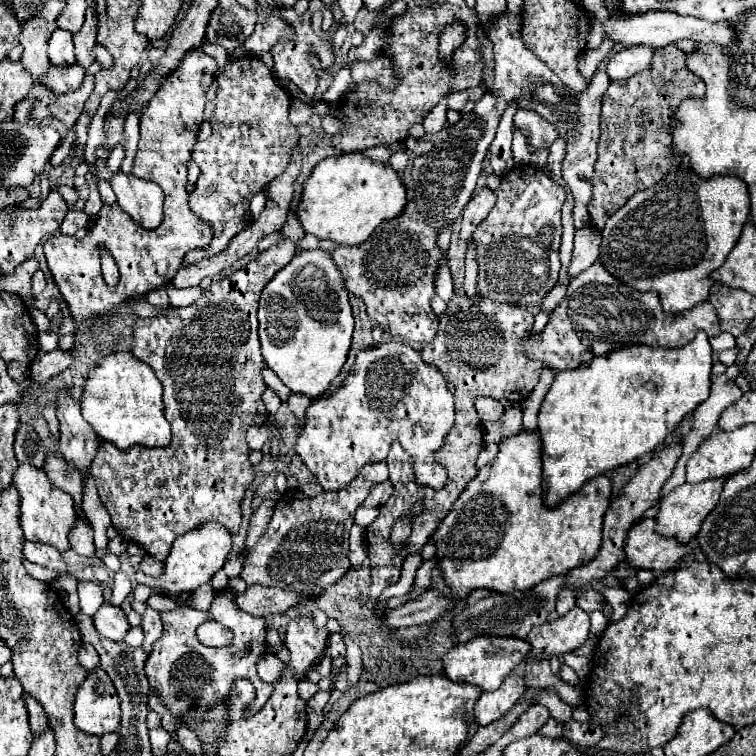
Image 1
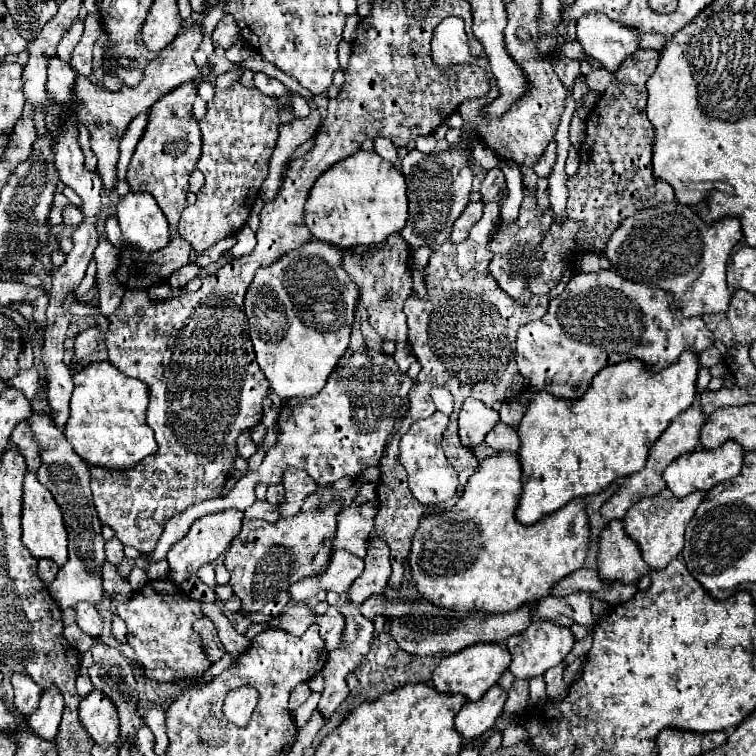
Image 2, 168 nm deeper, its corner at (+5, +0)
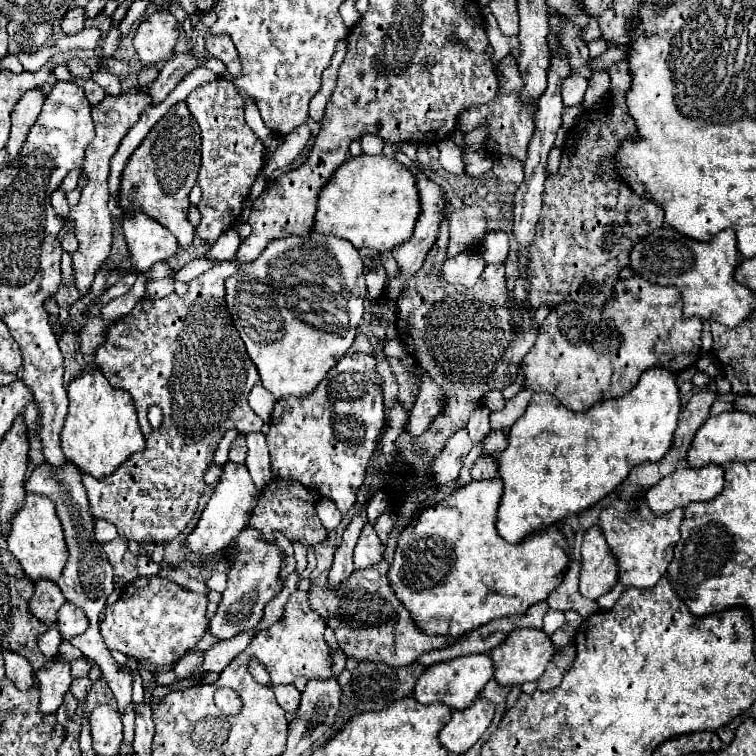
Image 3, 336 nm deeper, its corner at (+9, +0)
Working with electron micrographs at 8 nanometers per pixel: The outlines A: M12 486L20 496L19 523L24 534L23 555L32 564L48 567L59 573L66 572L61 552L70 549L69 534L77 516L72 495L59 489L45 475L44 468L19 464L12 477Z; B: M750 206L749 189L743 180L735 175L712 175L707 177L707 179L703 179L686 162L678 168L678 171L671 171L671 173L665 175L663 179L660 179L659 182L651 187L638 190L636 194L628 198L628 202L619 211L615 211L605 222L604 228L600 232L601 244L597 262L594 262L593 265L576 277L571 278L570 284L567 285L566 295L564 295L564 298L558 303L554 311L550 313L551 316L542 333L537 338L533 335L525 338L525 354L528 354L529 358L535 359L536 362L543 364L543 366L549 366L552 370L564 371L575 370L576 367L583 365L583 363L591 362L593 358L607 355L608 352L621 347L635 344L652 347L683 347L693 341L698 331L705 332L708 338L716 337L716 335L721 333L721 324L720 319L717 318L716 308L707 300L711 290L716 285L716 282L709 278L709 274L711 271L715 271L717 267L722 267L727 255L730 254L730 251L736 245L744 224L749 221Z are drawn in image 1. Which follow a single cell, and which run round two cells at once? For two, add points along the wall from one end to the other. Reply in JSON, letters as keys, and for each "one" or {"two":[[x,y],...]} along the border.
{"A":{"two":[[25,540],[45,542],[61,551]]},"B":{"two":[[597,262],[635,290],[653,290],[660,306],[668,313],[679,313],[706,300]]}}

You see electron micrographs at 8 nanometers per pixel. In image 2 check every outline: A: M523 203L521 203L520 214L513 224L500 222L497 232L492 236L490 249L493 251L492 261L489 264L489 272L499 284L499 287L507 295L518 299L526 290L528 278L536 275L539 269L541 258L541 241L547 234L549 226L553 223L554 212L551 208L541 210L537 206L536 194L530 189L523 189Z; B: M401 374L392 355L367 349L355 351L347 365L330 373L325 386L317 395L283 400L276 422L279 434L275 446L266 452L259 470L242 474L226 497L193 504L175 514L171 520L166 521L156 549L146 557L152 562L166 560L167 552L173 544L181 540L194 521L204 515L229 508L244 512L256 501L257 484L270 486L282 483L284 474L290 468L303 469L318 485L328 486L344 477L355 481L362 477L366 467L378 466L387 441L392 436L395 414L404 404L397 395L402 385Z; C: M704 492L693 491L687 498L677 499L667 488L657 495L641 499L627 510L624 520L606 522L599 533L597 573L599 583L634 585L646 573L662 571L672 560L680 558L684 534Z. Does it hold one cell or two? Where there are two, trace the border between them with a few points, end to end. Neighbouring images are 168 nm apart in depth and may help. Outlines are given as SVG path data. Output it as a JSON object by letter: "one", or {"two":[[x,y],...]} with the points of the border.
{"A":"one","B":"one","C":{"two":[[623,521],[624,533],[638,547],[640,557],[650,571]]}}

